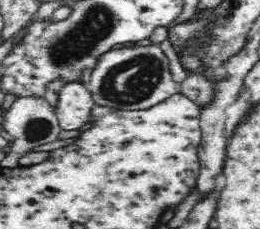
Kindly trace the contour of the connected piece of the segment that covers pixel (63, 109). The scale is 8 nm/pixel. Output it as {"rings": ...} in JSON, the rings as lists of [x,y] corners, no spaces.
{"rings":[[[67,82],[57,94],[54,106],[61,130],[78,130],[89,118],[94,100],[79,82]]]}

